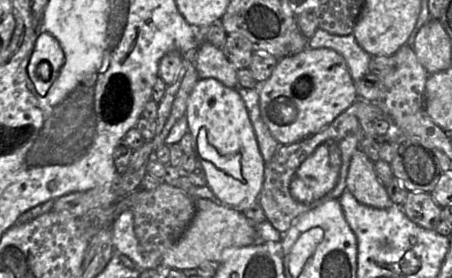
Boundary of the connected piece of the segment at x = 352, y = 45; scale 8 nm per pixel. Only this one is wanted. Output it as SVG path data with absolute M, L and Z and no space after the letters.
M317 28L308 41L308 47L313 49L329 48L339 53L345 59L354 81L369 73L369 63L372 56L358 45L353 34L340 36Z

